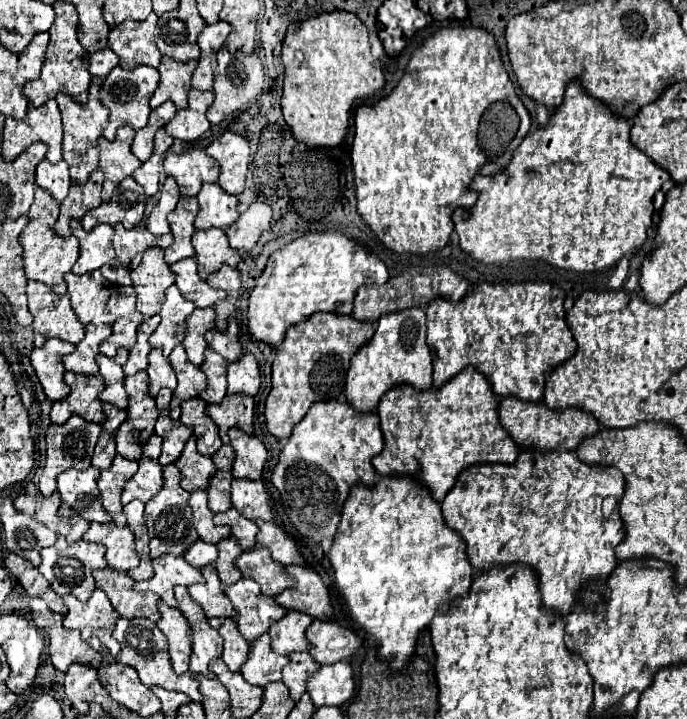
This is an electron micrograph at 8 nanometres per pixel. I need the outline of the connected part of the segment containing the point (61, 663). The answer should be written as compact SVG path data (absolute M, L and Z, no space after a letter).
M31 599L29 603L33 623L45 633L49 639L47 655L51 657L51 663L59 671L67 671L71 663L83 663L83 665L101 665L101 653L91 649L79 635L79 631L65 629L63 617L53 613L43 599Z

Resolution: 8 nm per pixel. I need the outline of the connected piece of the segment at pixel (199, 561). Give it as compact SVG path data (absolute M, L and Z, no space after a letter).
M197 539L187 551L185 551L185 561L191 563L193 567L203 567L207 563L215 563L217 559L217 547L211 543L205 543L201 539Z

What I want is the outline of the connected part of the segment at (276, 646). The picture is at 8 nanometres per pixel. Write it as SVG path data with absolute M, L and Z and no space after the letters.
M287 611L287 615L269 627L271 649L279 655L289 655L295 651L307 651L309 641L305 639L305 629L311 625L311 617L301 611Z

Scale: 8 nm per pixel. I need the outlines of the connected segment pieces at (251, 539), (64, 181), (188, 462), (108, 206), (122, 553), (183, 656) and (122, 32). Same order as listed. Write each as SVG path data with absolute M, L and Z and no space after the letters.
M229 507L223 513L215 513L213 519L217 525L227 525L231 529L231 535L237 539L237 543L243 551L251 549L257 543L255 541L255 535L259 531L257 525L251 519L245 519L235 507Z
M43 159L37 169L35 169L35 183L43 189L47 189L59 203L67 197L69 187L71 187L71 177L69 177L69 169L67 163L51 163L47 159Z
M191 435L191 439L187 441L181 457L175 461L175 465L181 471L181 487L185 491L195 491L195 489L205 489L207 487L207 479L215 473L215 465L211 461L211 457L199 455L197 447L195 447L195 435Z
M127 177L115 189L115 195L109 201L103 201L99 207L87 211L81 219L85 231L91 231L95 223L123 223L125 229L137 227L145 213L147 195L143 195L143 187Z
M91 523L83 539L107 547L105 559L107 567L113 571L129 571L139 565L139 555L133 541L135 535L131 535L131 529L127 525L117 527L115 523Z
M159 601L159 621L157 627L165 633L169 641L169 657L173 663L175 673L185 673L189 669L189 655L191 655L191 641L189 641L189 627L187 619L179 609L167 607Z
M151 13L145 21L127 19L119 23L109 33L109 47L119 55L121 67L137 67L149 65L157 67L161 61L161 53L155 47L155 27L157 15Z

